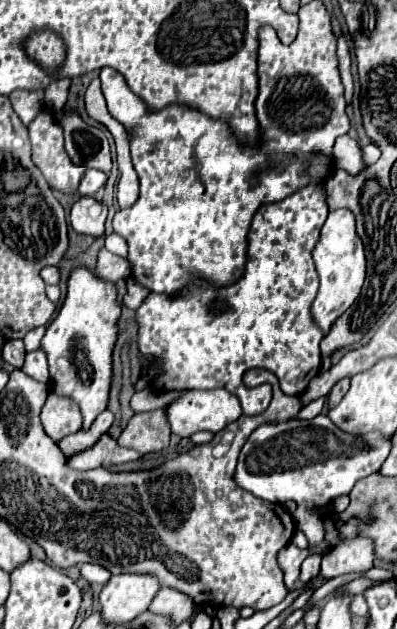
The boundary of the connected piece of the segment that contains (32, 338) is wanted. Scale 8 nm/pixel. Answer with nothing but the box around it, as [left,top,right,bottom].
[25,327,45,351]

